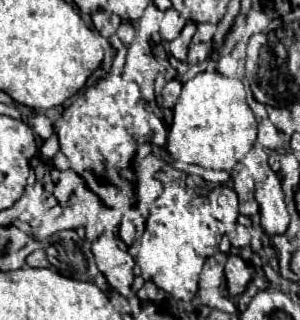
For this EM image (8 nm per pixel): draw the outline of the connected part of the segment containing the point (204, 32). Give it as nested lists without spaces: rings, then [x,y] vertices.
[[[200,23],[198,27],[196,27],[196,35],[194,35],[194,43],[210,43],[212,41],[212,37],[214,37],[214,33],[216,33],[216,27],[214,25],[208,25],[208,23]]]

